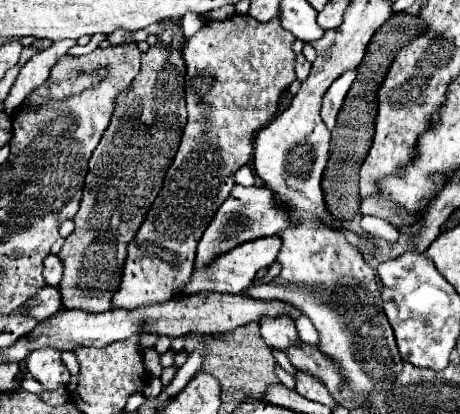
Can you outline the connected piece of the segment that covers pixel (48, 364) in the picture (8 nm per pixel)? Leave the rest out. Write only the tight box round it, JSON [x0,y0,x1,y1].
[25,349,69,391]

